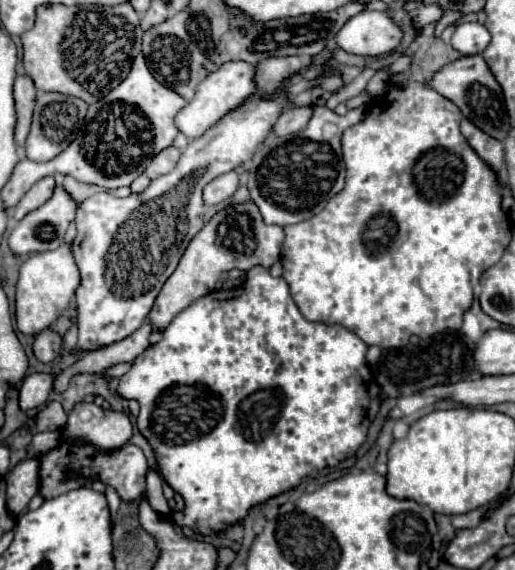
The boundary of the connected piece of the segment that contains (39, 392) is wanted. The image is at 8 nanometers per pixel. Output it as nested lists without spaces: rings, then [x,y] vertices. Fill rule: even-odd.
[[[31,374],[25,378],[19,390],[19,406],[21,410],[39,408],[47,402],[53,386],[53,378],[49,374]]]

